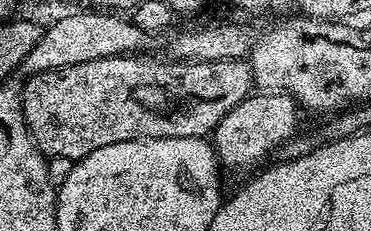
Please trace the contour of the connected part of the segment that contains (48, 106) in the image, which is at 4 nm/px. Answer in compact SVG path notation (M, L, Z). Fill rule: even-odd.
M140 54L116 55L99 61L83 61L83 65L67 65L59 69L28 76L21 88L21 108L25 124L42 155L76 161L95 149L116 142L136 139L208 136L219 121L235 105L248 99L254 90L253 73L248 62L240 59L210 63L182 63L161 59L141 59Z

